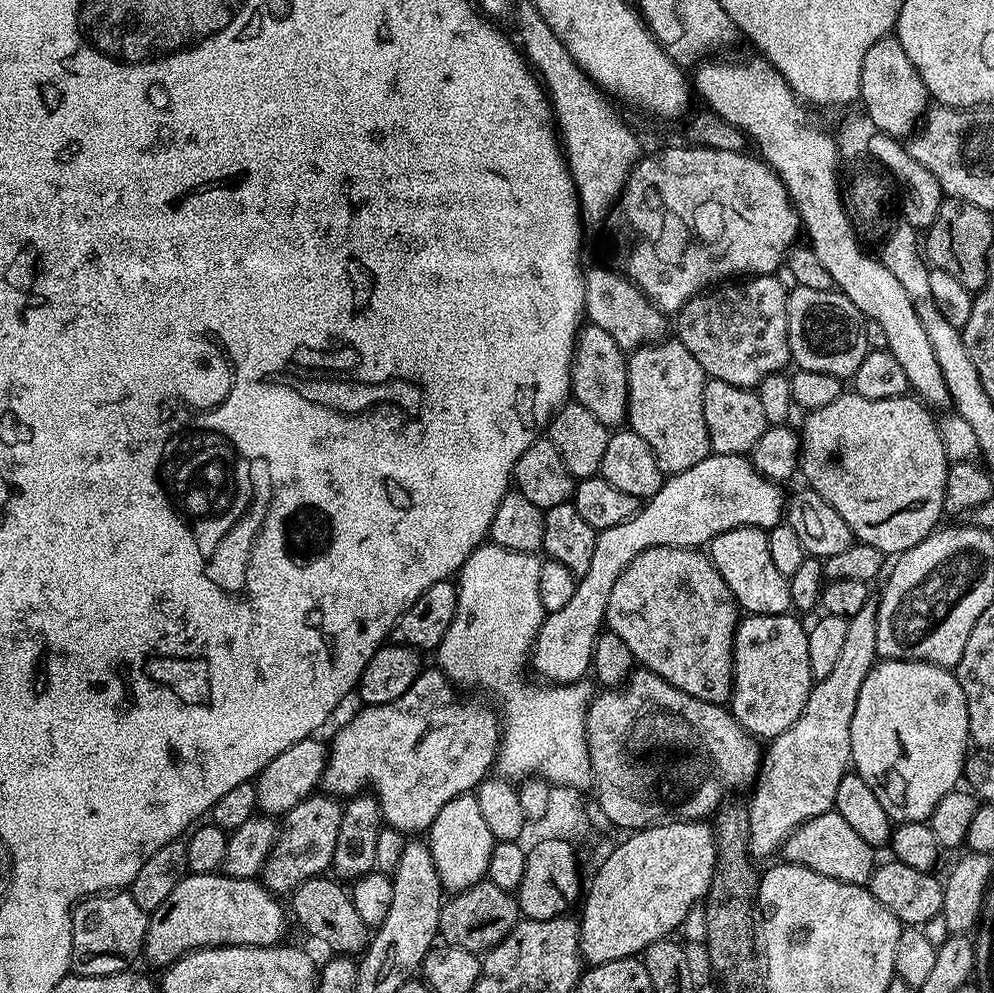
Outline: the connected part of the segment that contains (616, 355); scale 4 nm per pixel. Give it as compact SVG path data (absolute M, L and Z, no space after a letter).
M588 322L576 333L576 350L572 353L572 387L570 392L575 403L586 406L586 410L590 410L590 414L594 414L594 418L598 418L598 422L602 422L610 430L619 429L627 421L628 356L625 349L620 348L618 342L614 342L614 338L610 338L610 334L606 334L606 330L602 330L602 326Z

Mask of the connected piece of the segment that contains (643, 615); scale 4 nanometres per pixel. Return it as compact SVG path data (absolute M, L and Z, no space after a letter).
M648 548L645 552L640 552L638 558L634 558L634 562L626 566L626 570L622 570L618 582L614 582L614 590L610 590L610 602L606 606L604 618L607 631L618 634L618 638L622 638L626 646L630 646L630 654L637 665L650 669L654 674L658 674L658 678L666 678L670 686L678 686L678 690L702 702L724 706L732 698L732 639L738 623L736 612L738 613L738 605L734 594L730 594L730 586L722 582L722 574L718 574L718 570L703 551L695 548Z

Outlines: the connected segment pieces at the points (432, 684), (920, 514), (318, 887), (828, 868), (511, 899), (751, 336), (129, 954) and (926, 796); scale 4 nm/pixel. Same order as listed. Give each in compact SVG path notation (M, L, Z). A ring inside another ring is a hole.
M431 667L421 671L414 686L410 686L402 698L389 704L361 707L357 716L350 717L337 730L336 737L330 740L328 766L322 781L323 791L337 798L363 793L364 784L369 784L371 795L380 803L383 823L405 834L420 834L431 828L434 818L438 818L438 810L442 810L446 802L475 790L493 769L500 747L502 721L499 715L476 700L460 700L461 693L452 681L439 667Z
M845 390L830 406L811 409L805 415L808 417L804 425L799 425L798 468L802 476L804 472L803 483L842 514L859 543L874 546L885 554L899 554L918 546L918 542L937 531L940 516L945 515L944 491L950 461L946 450L942 450L937 417L931 414L912 394L898 398L862 398L854 390Z
M325 874L315 876L309 880L304 880L290 893L292 900L292 908L290 904L290 912L296 915L296 920L313 936L316 940L321 940L328 948L333 948L331 951L336 954L356 956L367 948L367 943L370 939L370 930L368 926L362 922L362 918L358 915L358 910L355 910L352 898L347 887L343 888L339 879L333 878L331 875Z
M835 810L818 814L794 829L783 846L782 856L787 863L801 864L818 874L826 874L826 878L834 878L847 884L867 885L878 863L877 849L871 848L846 823L846 818L842 818L842 814Z
M485 878L461 892L451 893L451 895L441 903L440 936L445 945L453 944L462 950L470 950L477 954L483 954L489 952L503 936L510 934L510 930L514 930L514 926L519 924L521 919L522 913L515 895L513 895L509 889L494 886L494 882L490 882Z
M749 275L739 282L713 287L690 298L675 313L675 335L694 354L705 377L755 389L770 374L784 372L789 367L792 359L786 322L789 289L784 288L778 277Z
M112 890L107 894L88 894L80 905L70 912L70 968L77 976L113 976L127 972L144 951L144 939L148 929L149 913L134 902L134 898L122 898L122 890Z
M881 659L866 674L866 682L862 682L862 690L858 690L858 706L854 706L854 718L850 722L850 746L852 747L852 764L855 775L860 776L866 786L882 802L882 806L892 817L893 821L905 820L927 821L931 817L934 806L946 798L946 794L957 791L960 775L964 772L964 755L970 749L970 737L968 734L968 707L966 706L966 694L962 686L956 681L955 675L949 669L940 668L937 664L927 664L925 660L885 660Z

